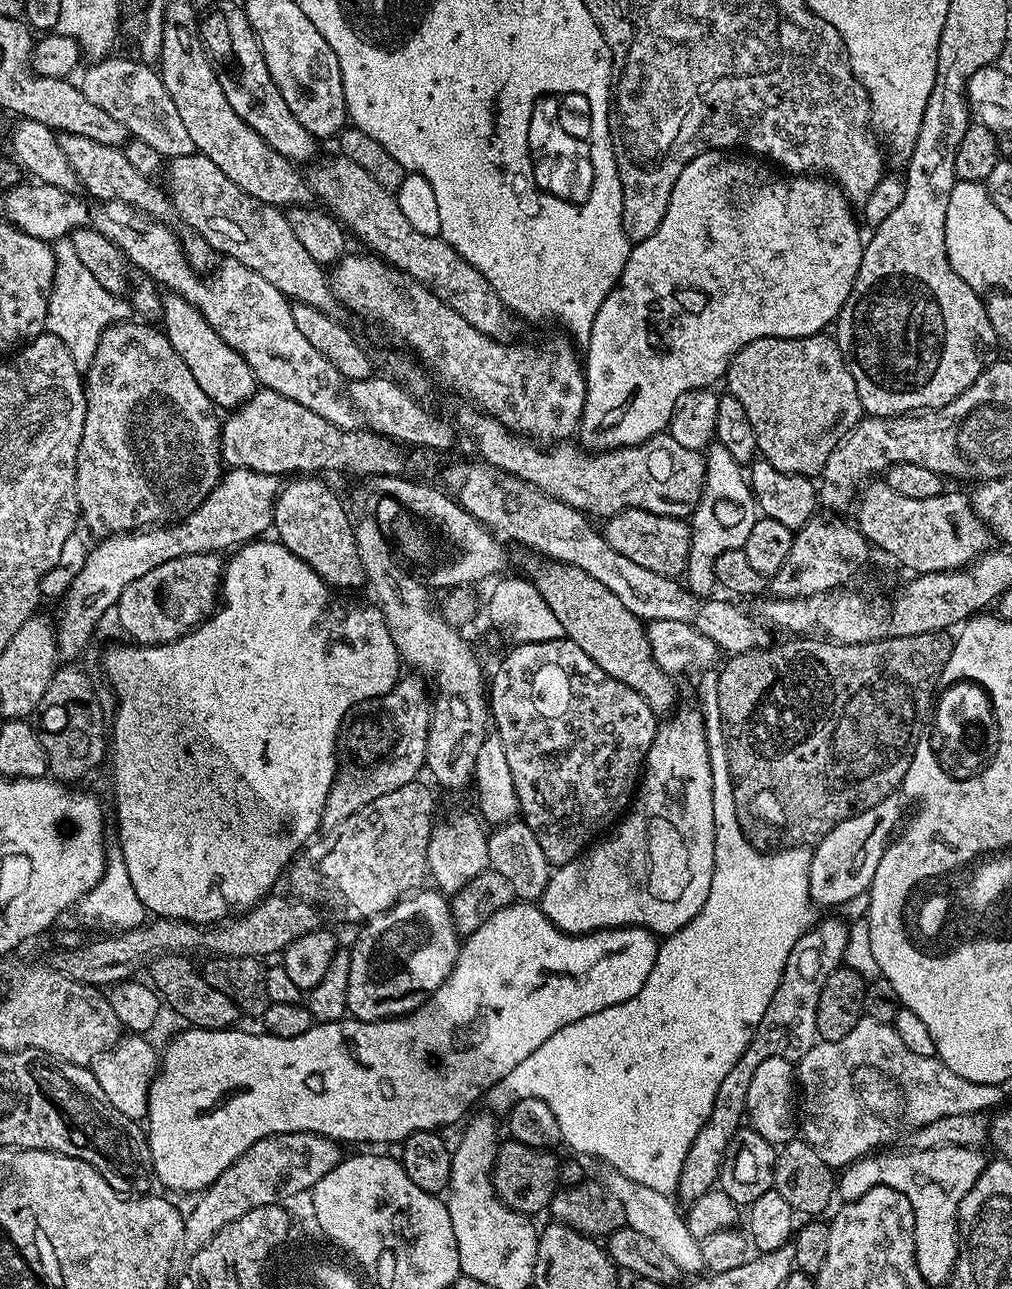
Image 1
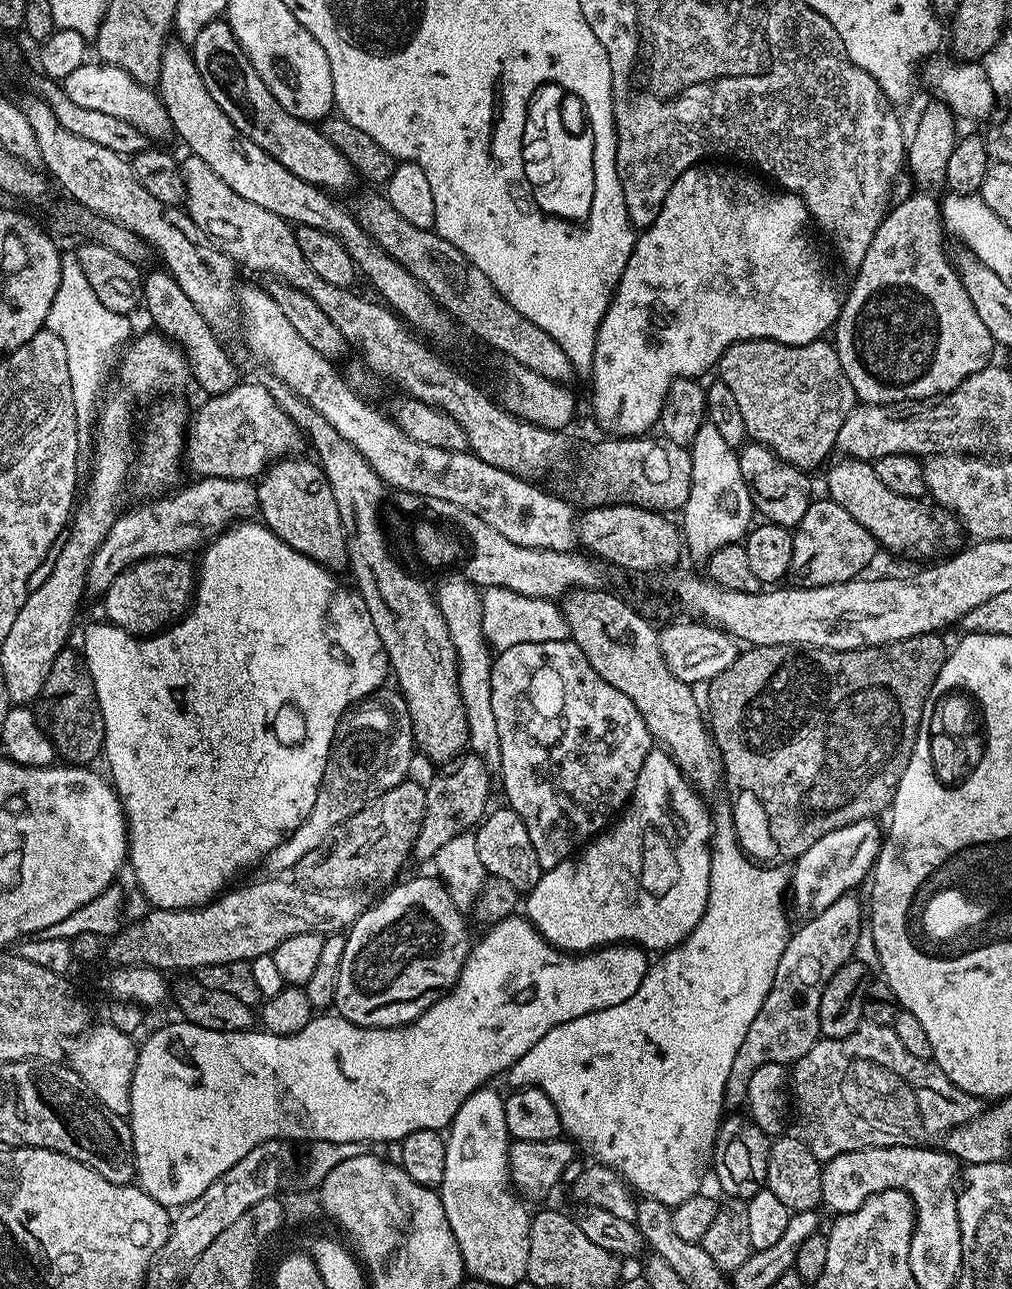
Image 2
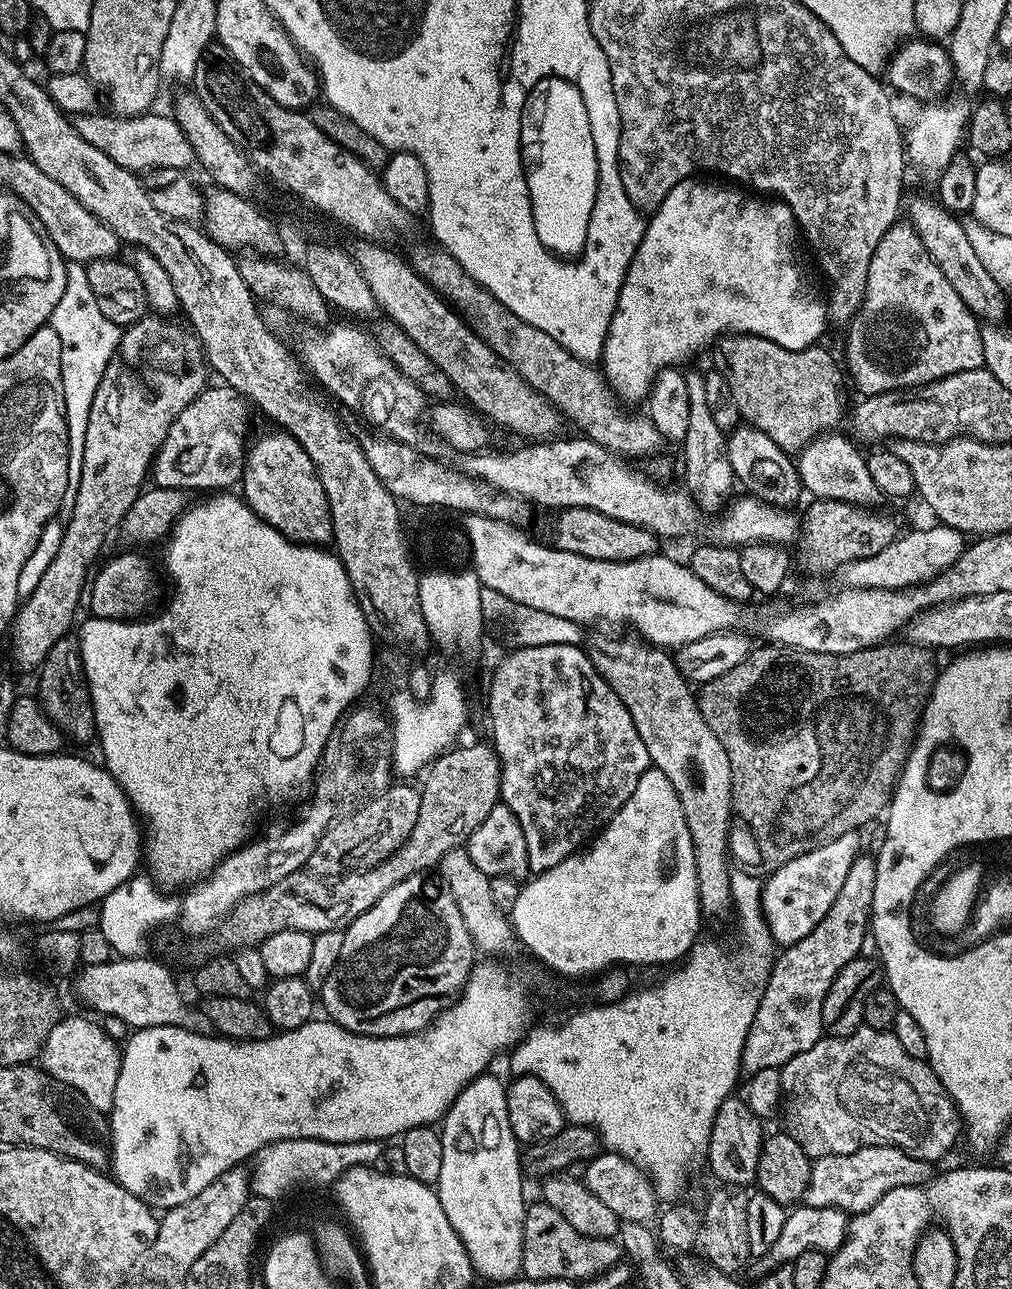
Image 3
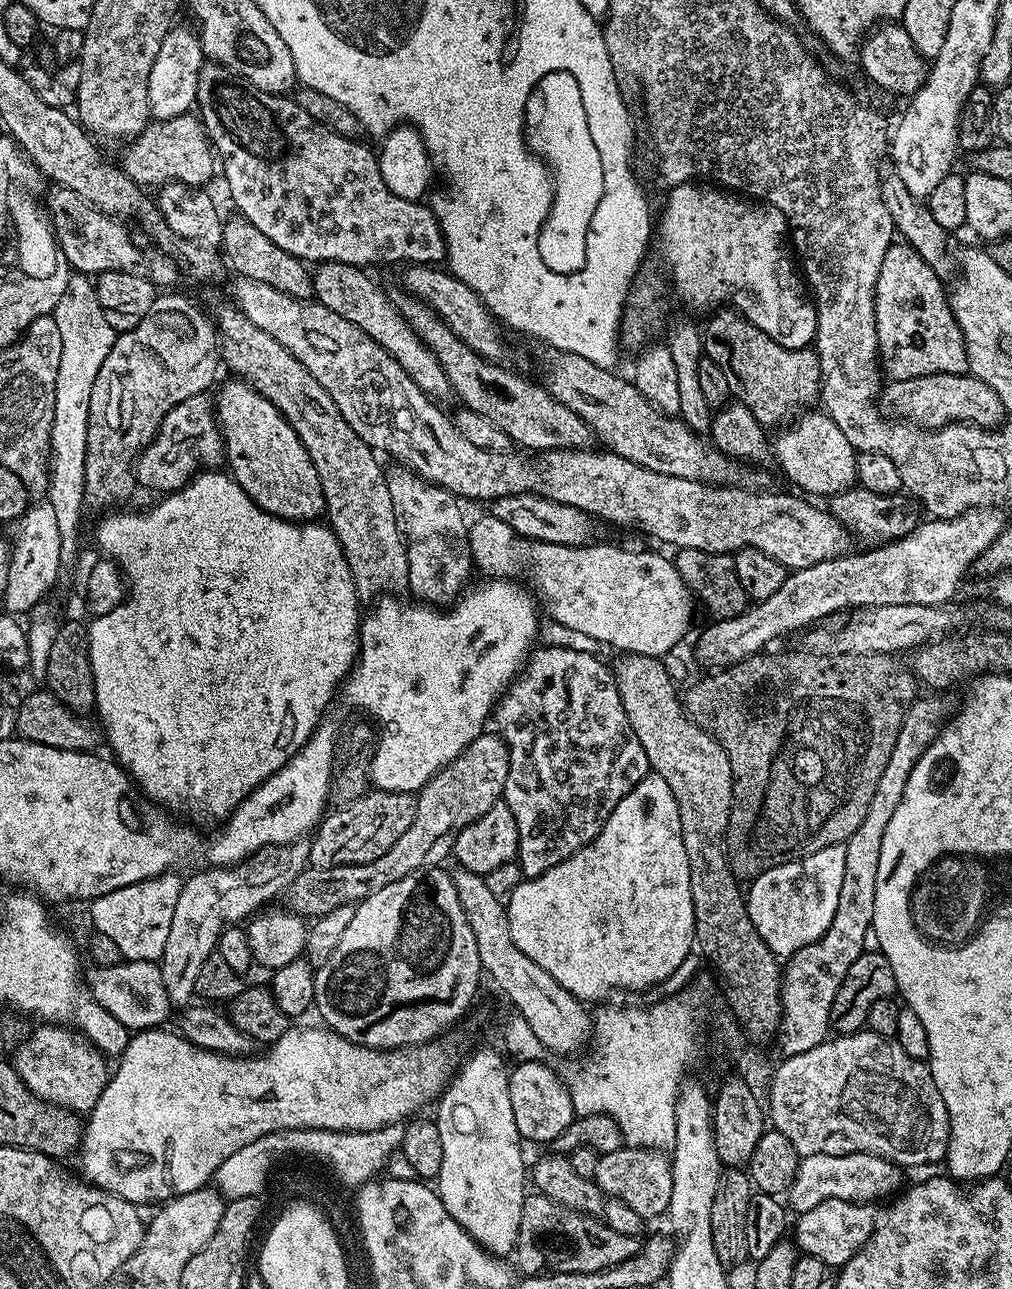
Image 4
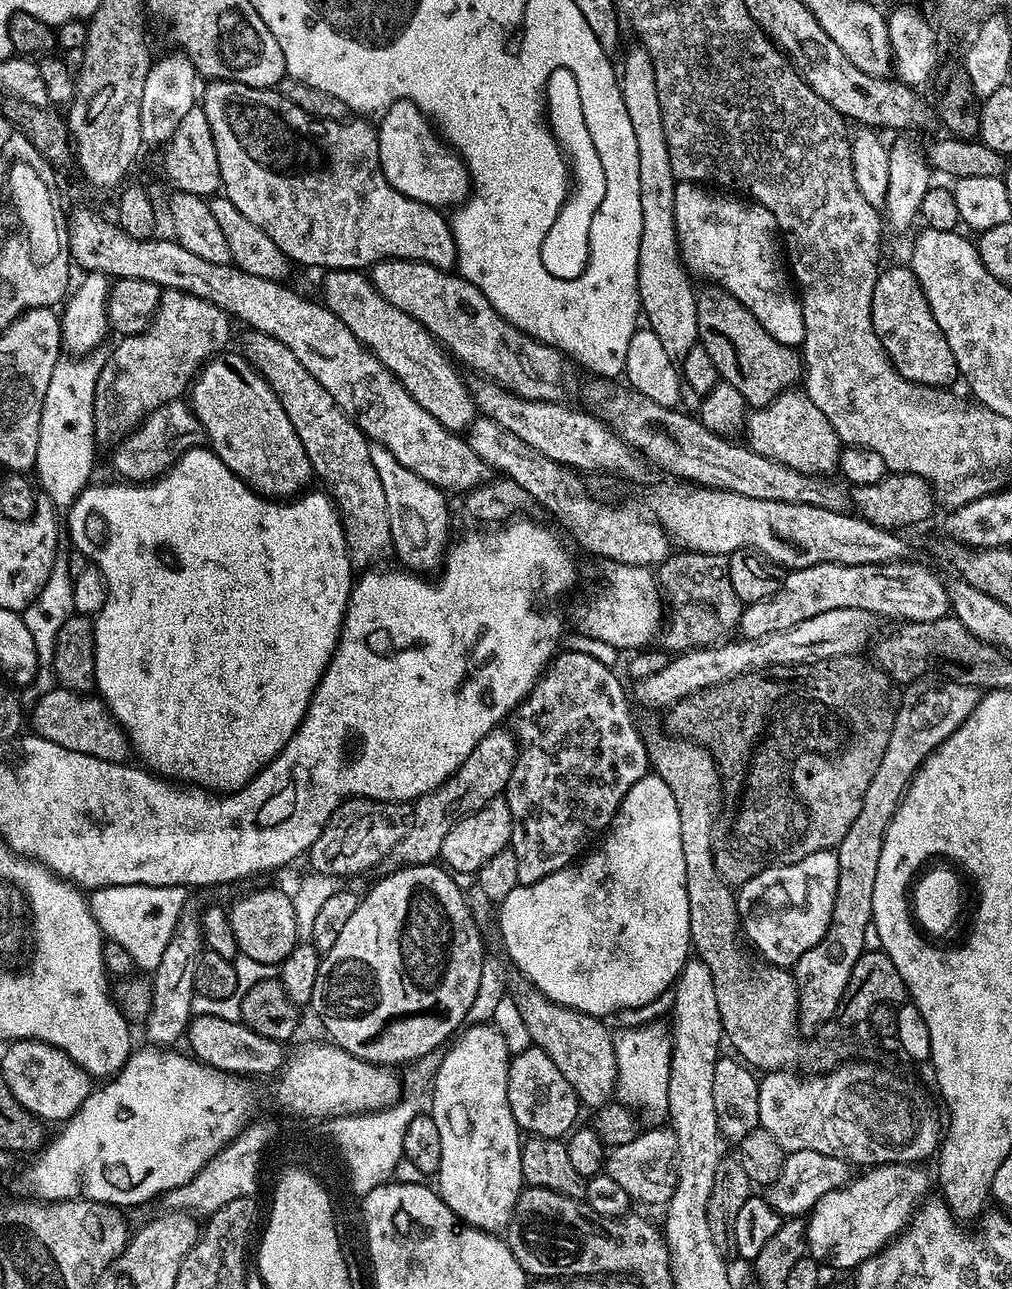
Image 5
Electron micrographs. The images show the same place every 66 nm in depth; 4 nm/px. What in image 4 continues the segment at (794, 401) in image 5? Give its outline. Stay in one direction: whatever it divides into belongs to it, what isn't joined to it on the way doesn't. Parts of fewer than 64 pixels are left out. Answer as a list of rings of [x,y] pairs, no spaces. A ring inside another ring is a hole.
[[[816,410],[805,411],[797,424],[789,423],[789,428],[777,440],[775,438],[774,460],[780,463],[781,470],[801,488],[797,488],[801,493],[812,498],[831,498],[856,484],[857,451],[850,446],[850,442],[846,442],[846,434],[838,430],[827,412],[812,411]]]

